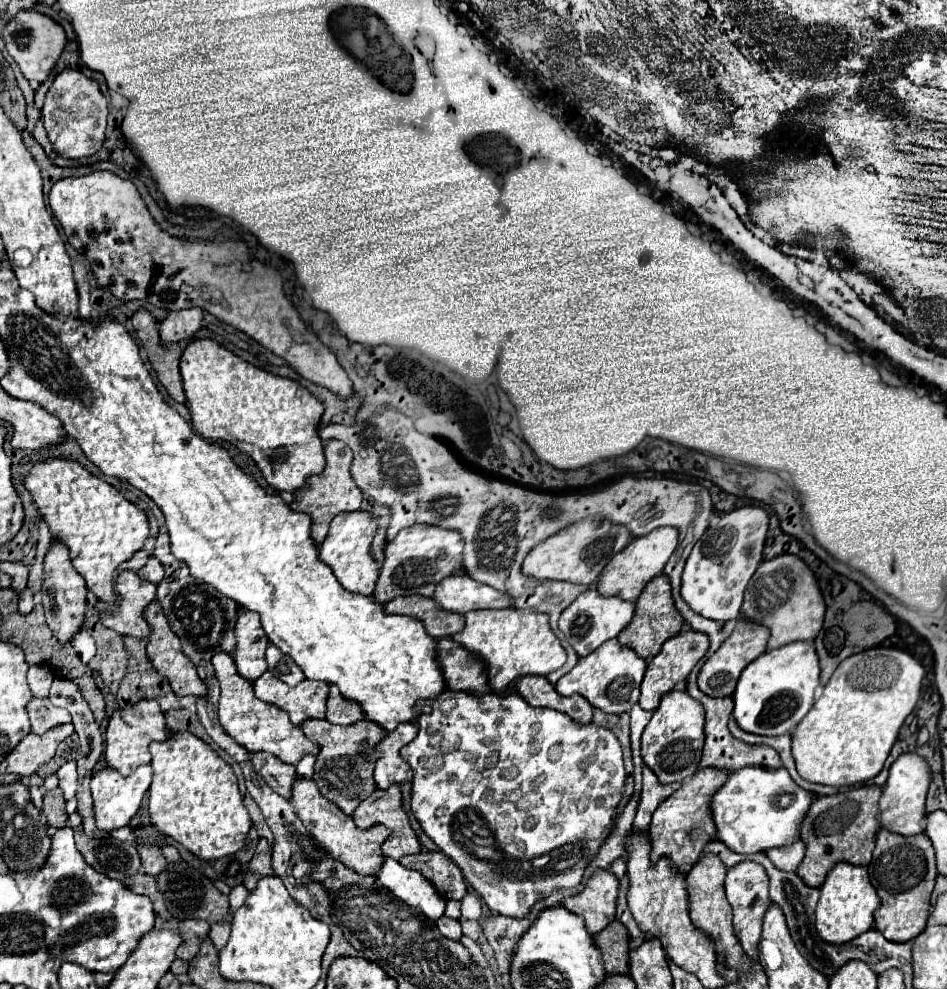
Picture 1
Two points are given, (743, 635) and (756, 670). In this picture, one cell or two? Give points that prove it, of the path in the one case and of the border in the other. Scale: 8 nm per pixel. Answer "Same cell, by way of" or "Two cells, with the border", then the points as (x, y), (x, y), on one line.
Two cells, with the border (732, 696), (745, 667), (767, 650)

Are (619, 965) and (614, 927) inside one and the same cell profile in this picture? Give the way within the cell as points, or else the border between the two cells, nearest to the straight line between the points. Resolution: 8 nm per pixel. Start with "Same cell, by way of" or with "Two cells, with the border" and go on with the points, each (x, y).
Same cell, by way of (622, 947)

